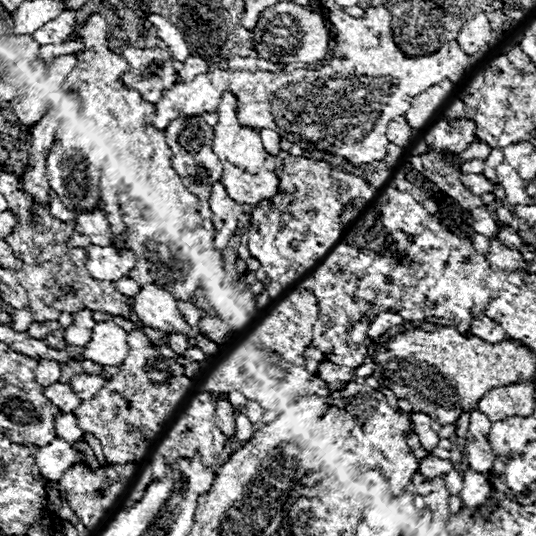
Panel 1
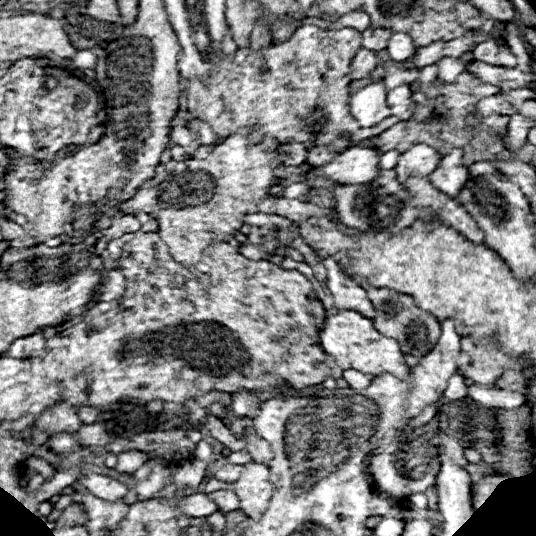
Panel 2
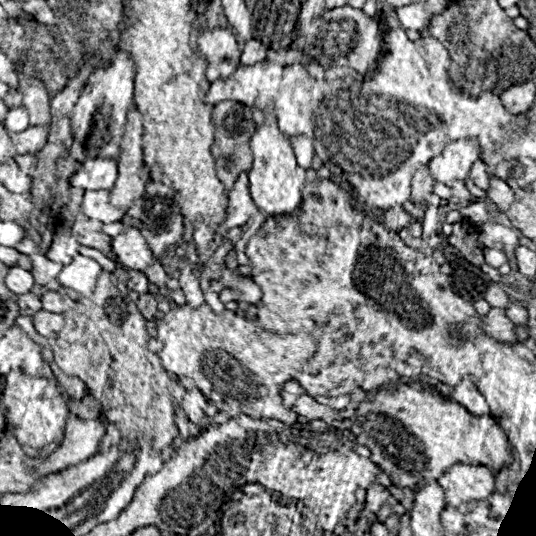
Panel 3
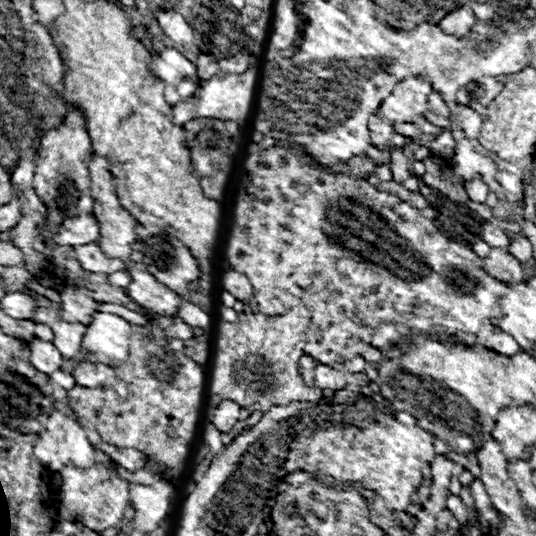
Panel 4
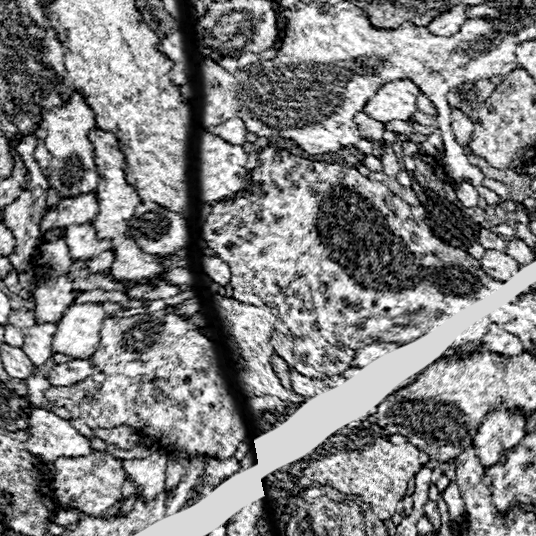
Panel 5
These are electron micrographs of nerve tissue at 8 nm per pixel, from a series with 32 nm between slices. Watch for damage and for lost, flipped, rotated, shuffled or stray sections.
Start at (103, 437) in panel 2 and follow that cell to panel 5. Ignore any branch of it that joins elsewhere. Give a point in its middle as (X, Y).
(488, 239)

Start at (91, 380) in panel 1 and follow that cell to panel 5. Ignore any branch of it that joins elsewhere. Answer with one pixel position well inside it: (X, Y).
(77, 371)

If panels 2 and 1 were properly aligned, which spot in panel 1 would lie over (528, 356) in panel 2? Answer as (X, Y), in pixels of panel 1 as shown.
(113, 47)

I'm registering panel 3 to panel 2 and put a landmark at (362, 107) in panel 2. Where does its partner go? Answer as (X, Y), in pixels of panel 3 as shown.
(86, 277)

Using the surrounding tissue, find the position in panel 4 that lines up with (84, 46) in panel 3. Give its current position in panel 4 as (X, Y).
(30, 110)

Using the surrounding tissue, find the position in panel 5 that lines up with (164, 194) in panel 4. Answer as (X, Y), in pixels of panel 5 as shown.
(168, 172)

